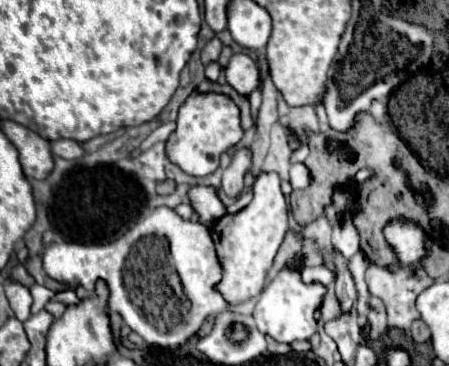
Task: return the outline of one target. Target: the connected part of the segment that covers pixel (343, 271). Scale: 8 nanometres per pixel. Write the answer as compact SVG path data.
M337 255L337 281L335 281L335 295L339 299L341 305L341 313L349 313L351 309L355 309L355 301L357 301L357 289L355 283L351 279L351 273L347 269L347 261Z

